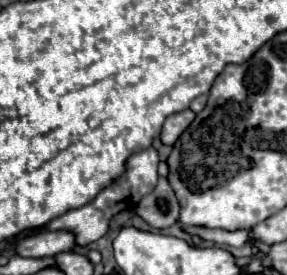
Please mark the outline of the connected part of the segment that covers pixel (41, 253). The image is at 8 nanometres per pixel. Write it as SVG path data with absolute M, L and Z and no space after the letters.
M44 231L34 237L26 237L16 243L16 253L20 257L54 257L62 251L72 251L76 247L74 235L68 231Z

